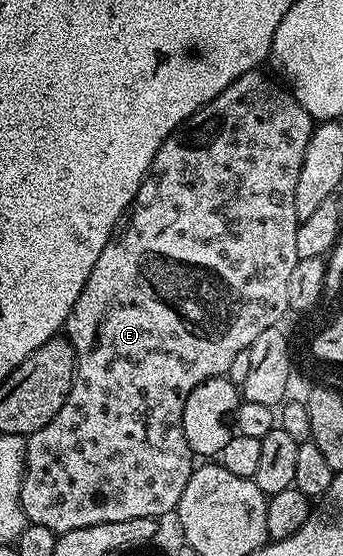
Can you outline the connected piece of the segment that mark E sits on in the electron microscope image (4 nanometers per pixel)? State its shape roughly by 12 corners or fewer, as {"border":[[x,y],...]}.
{"border":[[239,76],[163,140],[25,443],[58,535],[172,515],[183,408],[290,309],[315,120]]}

